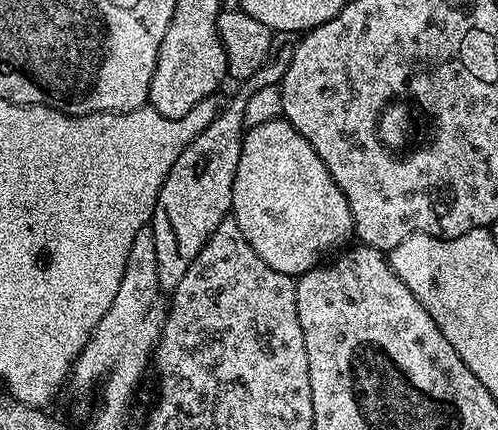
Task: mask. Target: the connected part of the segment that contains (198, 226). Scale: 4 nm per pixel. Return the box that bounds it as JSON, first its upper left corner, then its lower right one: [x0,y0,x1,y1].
[149,31,298,291]

